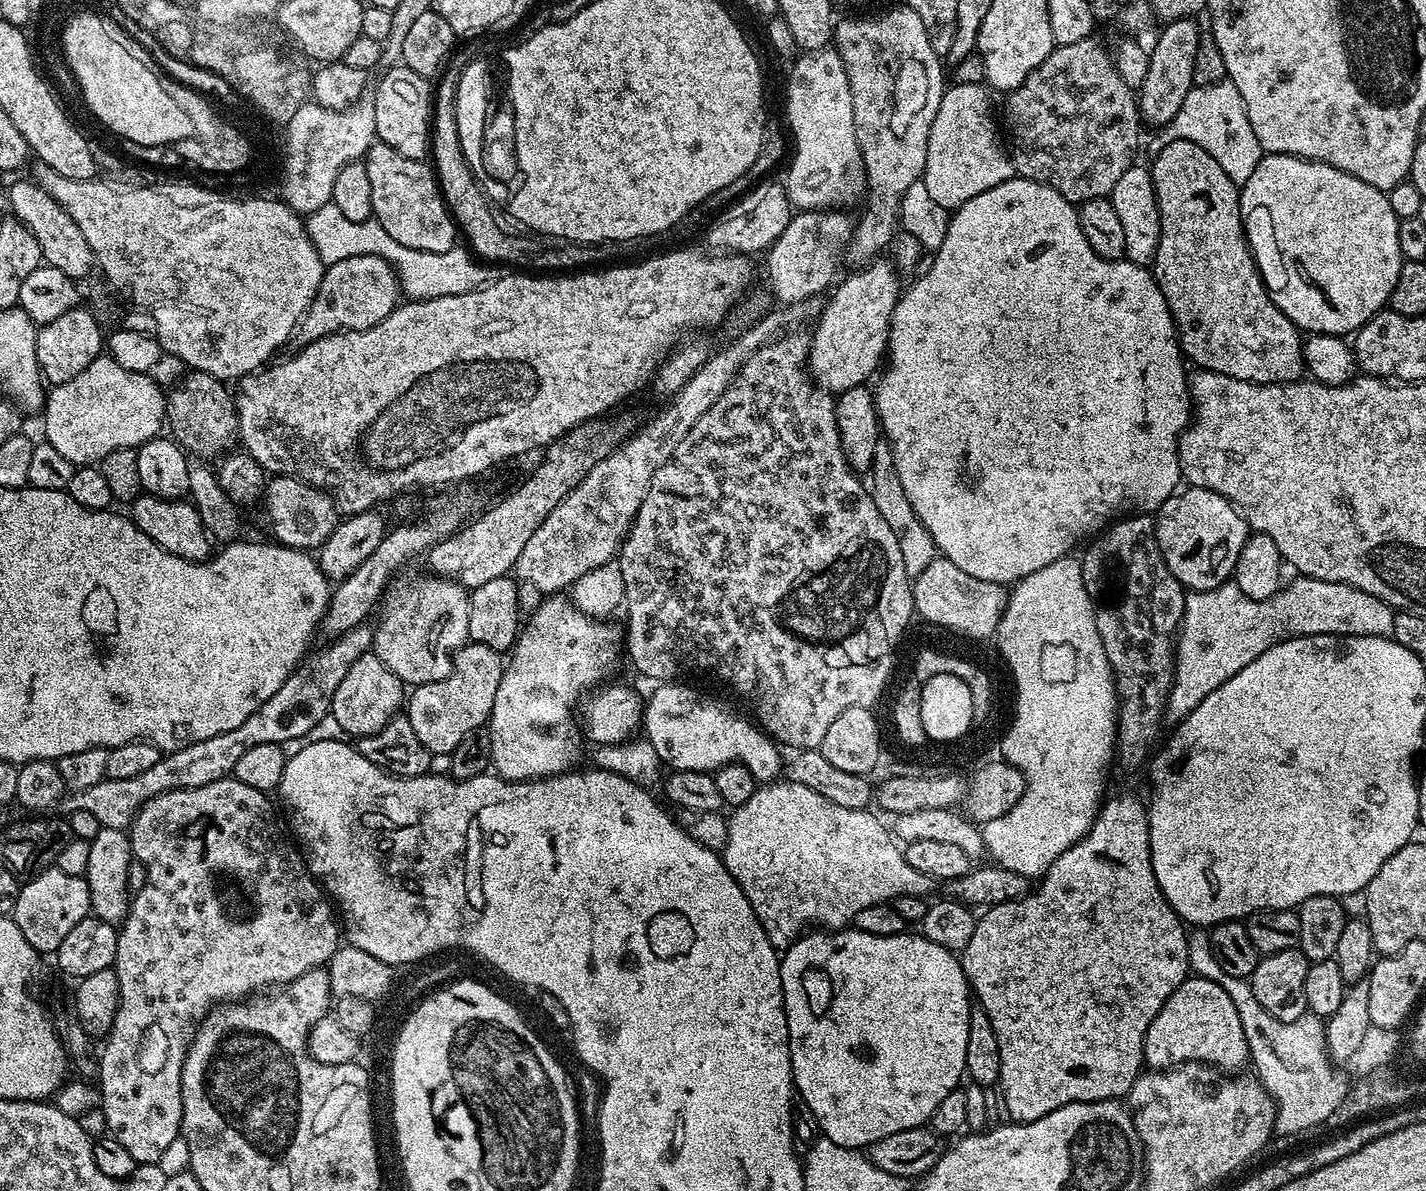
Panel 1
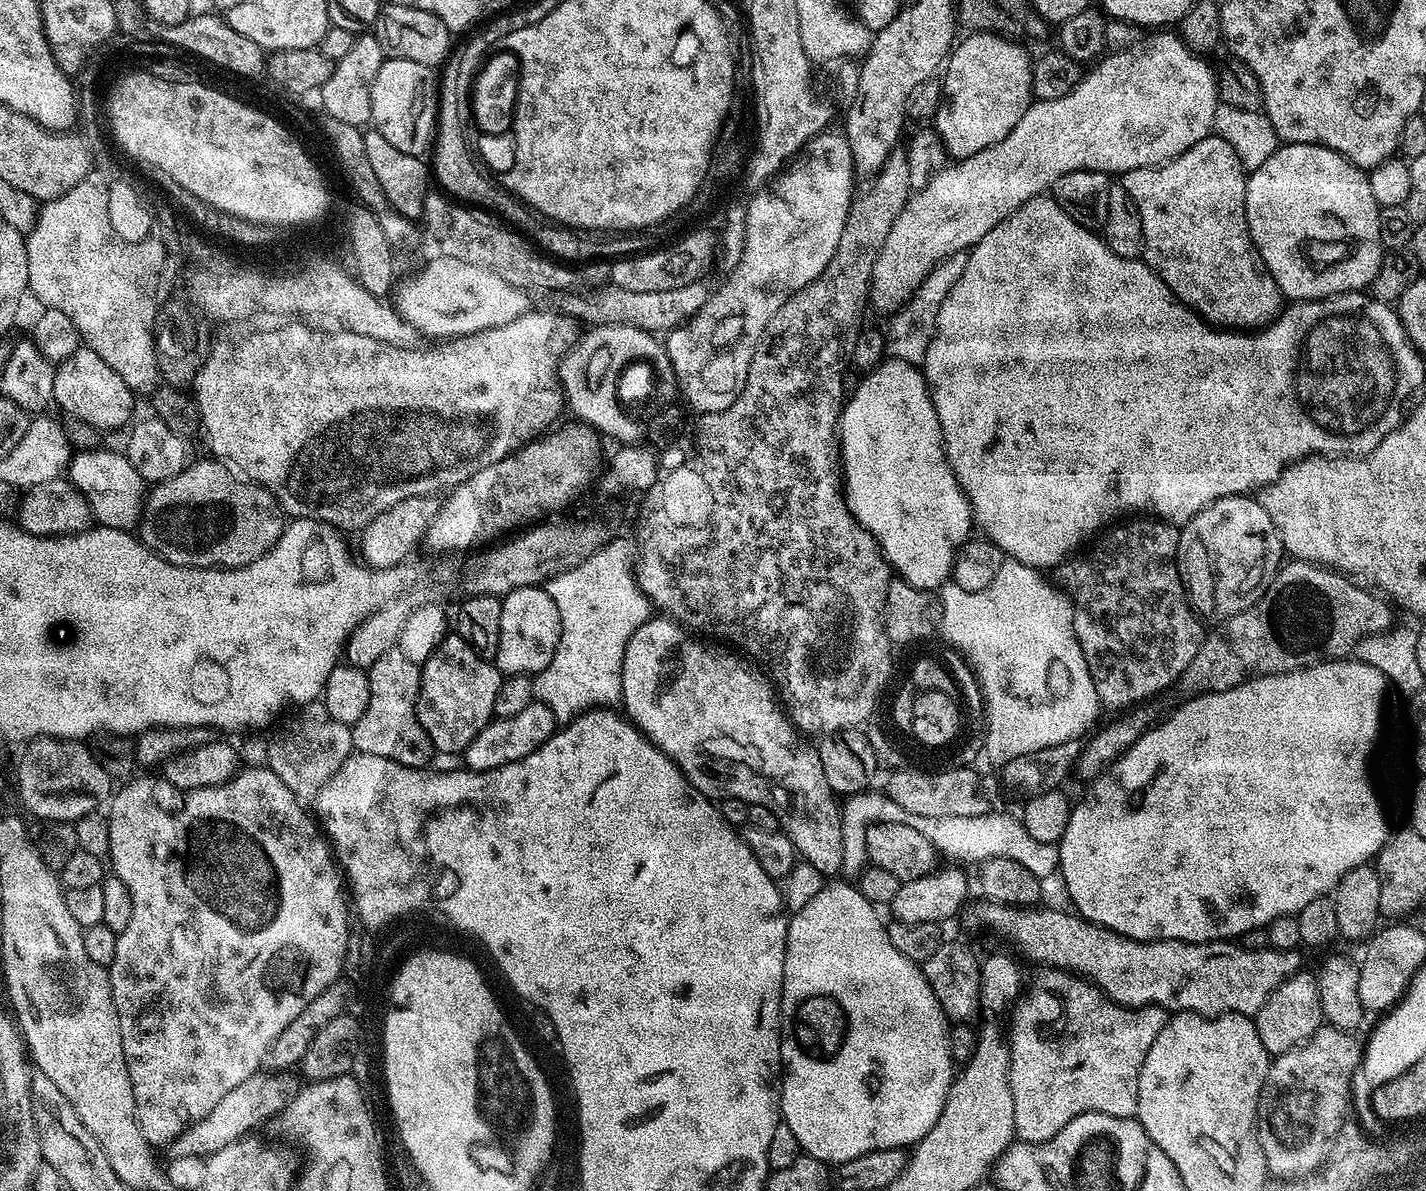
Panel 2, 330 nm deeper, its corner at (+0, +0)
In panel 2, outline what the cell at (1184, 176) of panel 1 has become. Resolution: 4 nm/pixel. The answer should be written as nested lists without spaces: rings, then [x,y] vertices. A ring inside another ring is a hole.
[[[1218,135],[1207,136],[1202,138],[1190,150],[1186,150],[1178,158],[1167,160],[1164,164],[1157,164],[1155,168],[1139,168],[1123,173],[1122,183],[1126,194],[1134,198],[1134,206],[1138,206],[1138,214],[1142,214],[1142,234],[1144,235],[1144,255],[1142,257],[1145,264],[1152,271],[1166,282],[1169,290],[1178,297],[1187,308],[1192,309],[1197,316],[1208,321],[1213,326],[1223,326],[1228,330],[1259,330],[1272,323],[1280,315],[1286,304],[1286,297],[1281,292],[1278,282],[1268,272],[1268,267],[1262,262],[1258,250],[1252,241],[1252,235],[1248,229],[1248,219],[1246,218],[1246,186],[1248,185],[1248,176],[1244,163],[1234,154],[1234,146],[1226,142]]]

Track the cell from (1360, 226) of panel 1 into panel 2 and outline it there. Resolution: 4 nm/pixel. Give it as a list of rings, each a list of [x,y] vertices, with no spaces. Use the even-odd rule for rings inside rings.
[[[1284,144],[1277,147],[1274,154],[1270,154],[1270,158],[1266,158],[1266,162],[1262,162],[1262,166],[1251,169],[1248,176],[1248,185],[1246,186],[1246,218],[1248,219],[1248,229],[1252,235],[1252,241],[1254,246],[1258,250],[1258,254],[1262,258],[1262,262],[1268,267],[1268,272],[1274,278],[1274,282],[1278,282],[1281,292],[1289,301],[1299,302],[1301,300],[1324,300],[1328,296],[1337,296],[1343,292],[1358,292],[1367,289],[1371,285],[1374,274],[1378,274],[1378,266],[1380,265],[1380,257],[1384,255],[1385,248],[1380,244],[1380,235],[1378,234],[1378,218],[1380,217],[1380,205],[1376,203],[1374,193],[1370,191],[1370,182],[1368,181],[1368,172],[1363,168],[1356,167],[1355,164],[1351,164],[1344,156],[1339,156],[1334,150],[1324,148],[1321,144]]]

